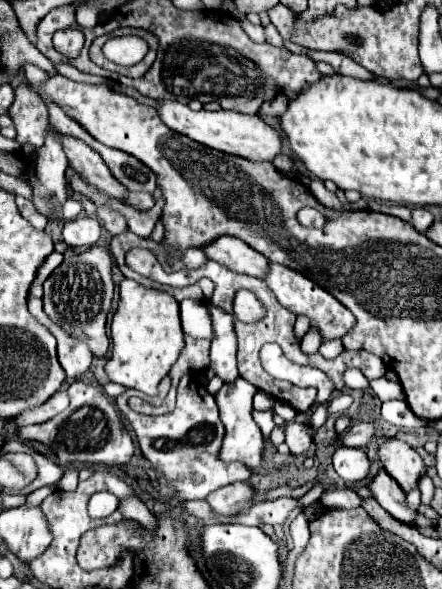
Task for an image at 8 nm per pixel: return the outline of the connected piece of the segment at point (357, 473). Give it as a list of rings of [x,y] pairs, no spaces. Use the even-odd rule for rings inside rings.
[[[336,448],[332,462],[338,476],[350,484],[364,482],[370,474],[370,460],[360,448]]]

